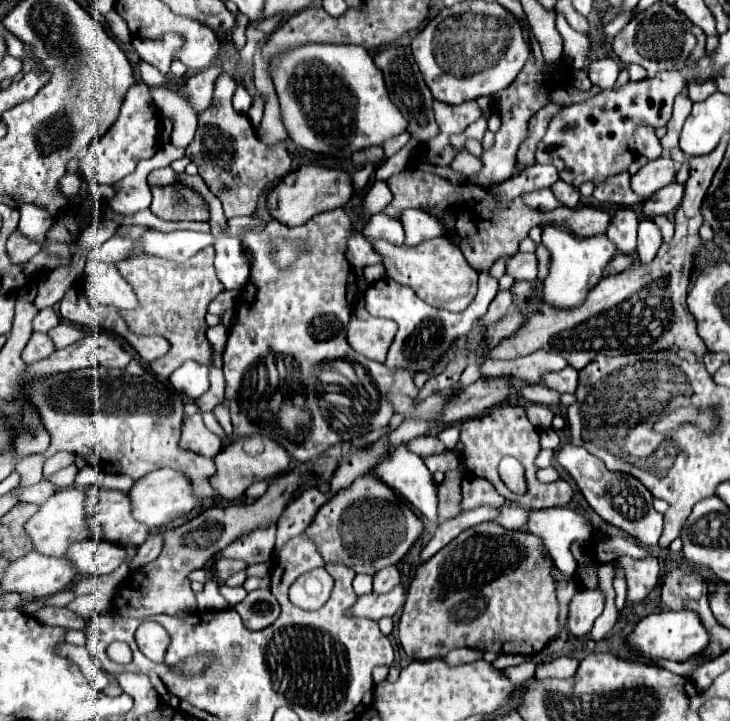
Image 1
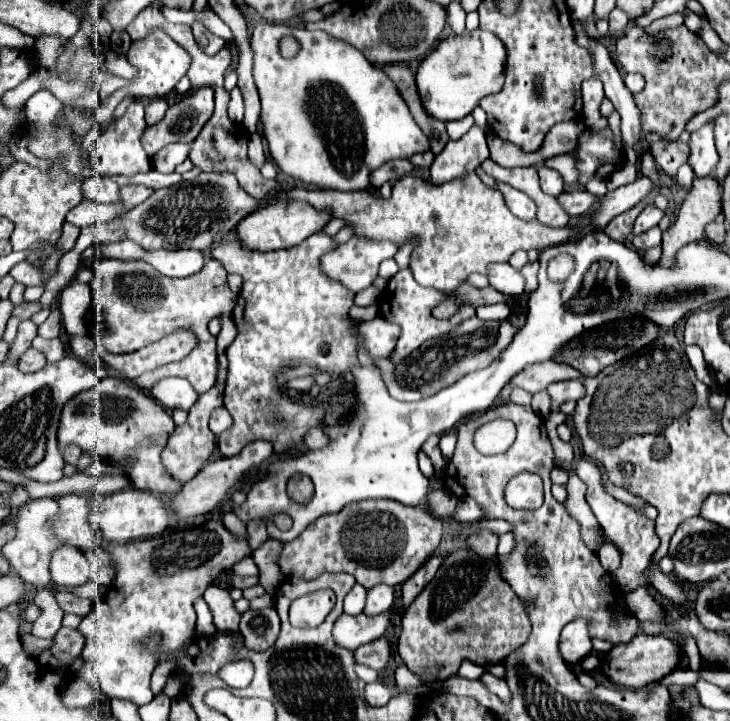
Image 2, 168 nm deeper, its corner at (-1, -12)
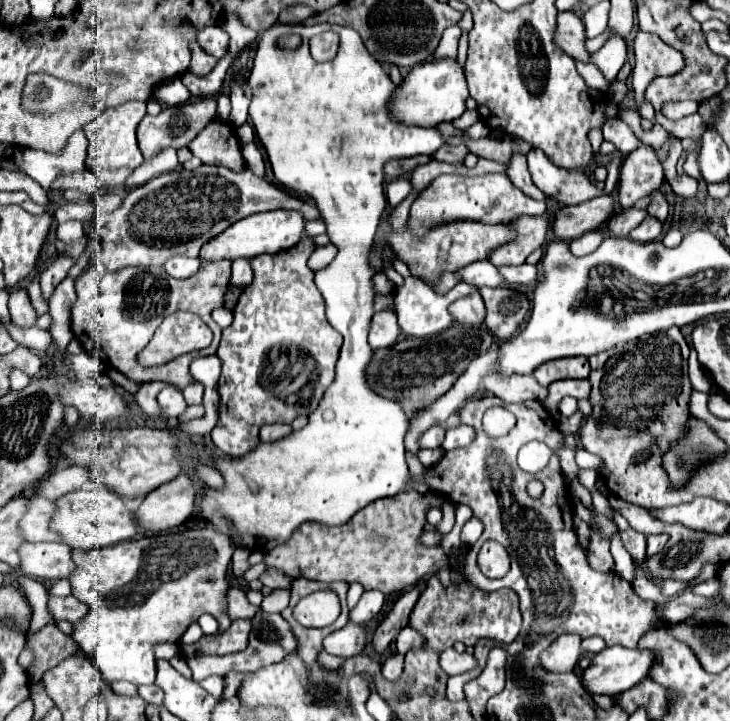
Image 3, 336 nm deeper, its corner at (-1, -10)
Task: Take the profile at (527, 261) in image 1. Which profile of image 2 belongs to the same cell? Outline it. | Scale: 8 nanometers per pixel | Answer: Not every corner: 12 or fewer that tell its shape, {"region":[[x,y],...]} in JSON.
{"region":[[490,264],[486,278],[506,296],[524,294],[524,280],[510,264]]}

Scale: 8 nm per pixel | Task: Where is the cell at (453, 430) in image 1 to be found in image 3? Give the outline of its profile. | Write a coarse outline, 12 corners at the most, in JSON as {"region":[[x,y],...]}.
{"region":[[456,426],[446,432],[442,450],[454,450],[470,444],[474,430]]}

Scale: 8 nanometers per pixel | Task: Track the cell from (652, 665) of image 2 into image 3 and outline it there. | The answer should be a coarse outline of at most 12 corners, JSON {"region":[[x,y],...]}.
{"region":[[604,648],[584,670],[590,694],[630,690],[654,664],[654,654]]}

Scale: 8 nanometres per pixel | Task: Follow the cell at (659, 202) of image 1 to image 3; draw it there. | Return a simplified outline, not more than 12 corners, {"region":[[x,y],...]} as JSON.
{"region":[[636,208],[610,218],[610,234],[626,238],[646,216]]}

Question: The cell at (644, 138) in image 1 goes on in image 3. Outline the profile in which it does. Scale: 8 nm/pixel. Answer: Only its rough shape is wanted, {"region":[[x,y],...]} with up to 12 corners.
{"region":[[576,12],[558,14],[554,40],[574,60],[592,64],[586,26]]}

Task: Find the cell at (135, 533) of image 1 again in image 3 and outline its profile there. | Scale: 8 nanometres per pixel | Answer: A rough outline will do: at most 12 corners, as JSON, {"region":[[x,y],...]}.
{"region":[[30,498],[20,522],[28,542],[58,538],[50,530],[54,502]]}

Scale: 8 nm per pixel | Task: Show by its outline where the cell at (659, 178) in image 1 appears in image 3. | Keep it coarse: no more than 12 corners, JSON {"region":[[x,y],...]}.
{"region":[[602,194],[554,214],[554,236],[574,240],[614,212]]}

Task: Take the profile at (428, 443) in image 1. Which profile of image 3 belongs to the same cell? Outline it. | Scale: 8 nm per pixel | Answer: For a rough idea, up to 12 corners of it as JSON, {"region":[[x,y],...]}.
{"region":[[432,426],[422,434],[422,448],[440,448],[446,430]]}

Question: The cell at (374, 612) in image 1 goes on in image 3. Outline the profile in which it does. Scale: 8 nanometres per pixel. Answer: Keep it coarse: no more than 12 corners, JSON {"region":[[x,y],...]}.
{"region":[[348,622],[324,638],[328,654],[364,650],[366,624]]}

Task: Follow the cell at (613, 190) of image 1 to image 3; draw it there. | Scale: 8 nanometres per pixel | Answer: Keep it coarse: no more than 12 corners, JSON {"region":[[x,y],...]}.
{"region":[[514,154],[506,174],[536,200],[548,198],[534,186],[524,154]]}

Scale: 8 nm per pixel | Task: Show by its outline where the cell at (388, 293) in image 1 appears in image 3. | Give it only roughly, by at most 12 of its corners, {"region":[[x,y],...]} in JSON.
{"region":[[410,276],[394,290],[406,336],[424,338],[454,324],[448,306],[478,288],[438,294]]}

